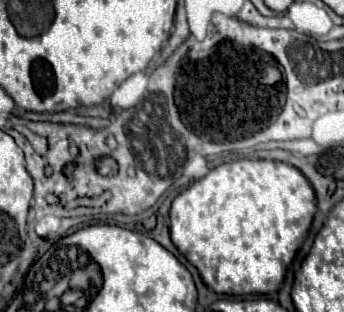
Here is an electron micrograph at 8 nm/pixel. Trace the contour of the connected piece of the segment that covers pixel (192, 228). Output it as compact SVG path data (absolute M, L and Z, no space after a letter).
M238 159L214 167L172 201L170 237L212 291L266 295L280 289L314 213L314 189L296 167L280 161Z

